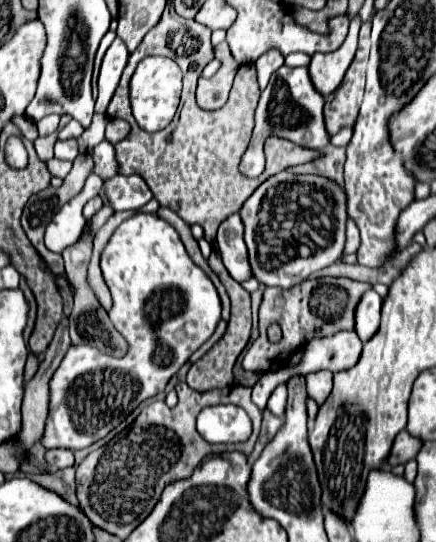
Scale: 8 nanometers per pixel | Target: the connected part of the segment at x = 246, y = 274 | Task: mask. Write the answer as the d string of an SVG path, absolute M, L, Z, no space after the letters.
M239 214L229 216L225 222L221 222L217 232L217 250L221 254L221 260L227 268L227 272L237 280L249 280L251 268L247 260L247 248L243 242L243 224Z

